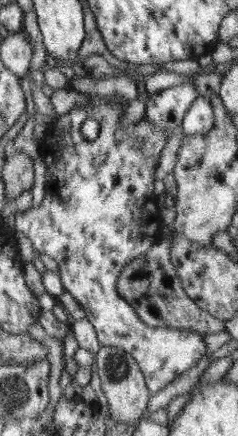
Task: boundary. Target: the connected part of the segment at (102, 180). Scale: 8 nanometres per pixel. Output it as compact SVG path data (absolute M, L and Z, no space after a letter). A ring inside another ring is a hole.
M88 95L91 99L90 107L88 108L73 108L68 113L60 115L57 118L57 121L53 123L52 127L48 129L48 132L51 134L51 139L47 139L47 143L43 143L43 155L45 155L44 159L46 162L46 180L45 180L45 196L41 204L34 207L32 206L30 209L24 212L21 216L16 216L16 224L18 228L21 229L29 239L31 239L31 243L33 243L33 248L35 249L36 255L45 254L48 255L51 259L55 260L58 264L58 274L61 279L61 285L63 285L63 289L65 289L66 293L69 293L73 299L80 303L81 308L85 310L86 319L93 325L95 329L96 335L99 340L99 345L107 346L107 347L120 347L124 349L128 354L131 354L139 364L141 373L144 375L144 381L147 385L147 390L149 390L150 395L157 394L162 389L167 387L168 383L173 383L181 373L185 373L185 371L189 371L193 365L195 365L196 361L199 361L205 353L207 353L207 347L205 346L205 342L203 342L203 336L198 332L194 332L191 330L182 330L182 329L173 329L173 328L159 328L155 329L153 327L149 327L149 325L145 325L141 319L139 319L139 315L137 315L137 311L135 309L131 309L130 303L125 301L123 297L119 297L119 293L117 293L117 280L119 280L119 275L125 267L133 260L139 258L139 256L149 252L153 245L157 244L159 239L161 238L161 217L159 208L154 205L155 202L155 194L153 193L153 185L156 177L154 175L161 175L160 170L157 169L159 167L159 155L161 155L161 149L165 147L165 143L167 143L168 133L166 134L158 125L153 125L147 116L144 116L137 121L133 127L121 127L119 122L123 119L123 115L125 115L125 111L127 108L131 106L131 101L123 98L122 104L116 104L110 100L108 96L99 96L99 95ZM87 117L95 118L100 125L100 130L98 133L98 137L93 140L87 140L83 134L81 134L81 125L83 125L83 121L87 119Z

